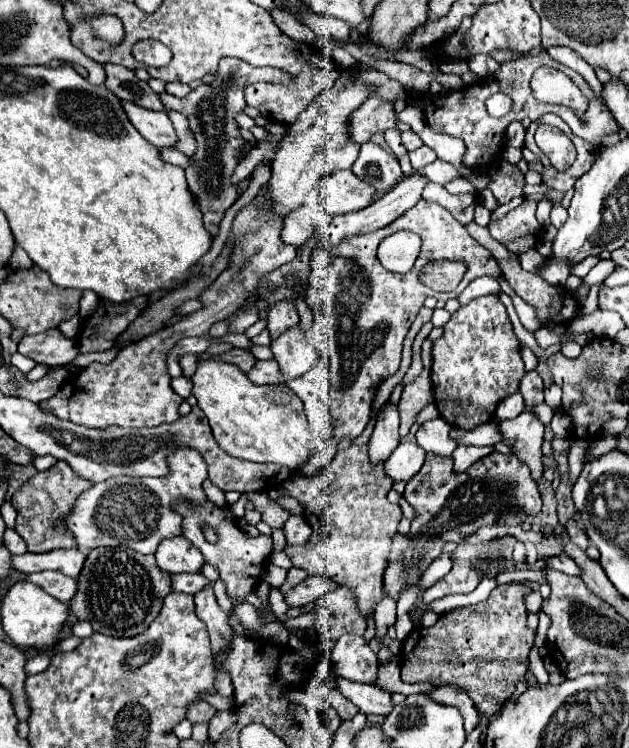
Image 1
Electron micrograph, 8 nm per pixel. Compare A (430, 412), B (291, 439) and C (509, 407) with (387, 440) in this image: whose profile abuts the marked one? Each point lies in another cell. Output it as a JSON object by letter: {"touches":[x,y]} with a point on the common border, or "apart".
{"A":"apart","B":"apart","C":"apart"}

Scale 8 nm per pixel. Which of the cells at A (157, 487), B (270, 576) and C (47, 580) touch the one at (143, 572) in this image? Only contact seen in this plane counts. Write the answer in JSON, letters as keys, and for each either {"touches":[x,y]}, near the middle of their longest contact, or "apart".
{"A":{"touches":[122,545]},"B":"apart","C":{"touches":[76,590]}}

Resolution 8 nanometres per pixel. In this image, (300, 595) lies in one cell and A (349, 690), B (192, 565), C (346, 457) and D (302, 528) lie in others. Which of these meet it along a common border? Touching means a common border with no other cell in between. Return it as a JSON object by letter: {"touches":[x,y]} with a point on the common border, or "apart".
{"A":"apart","B":"apart","C":{"touches":[326,579]},"D":"apart"}

